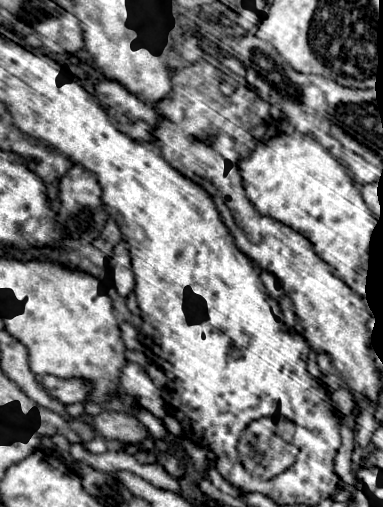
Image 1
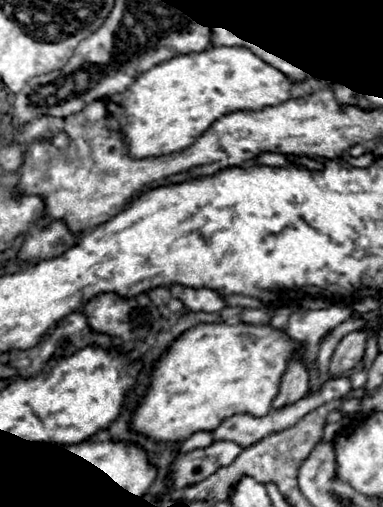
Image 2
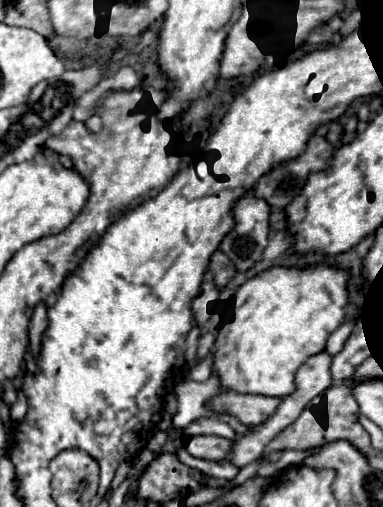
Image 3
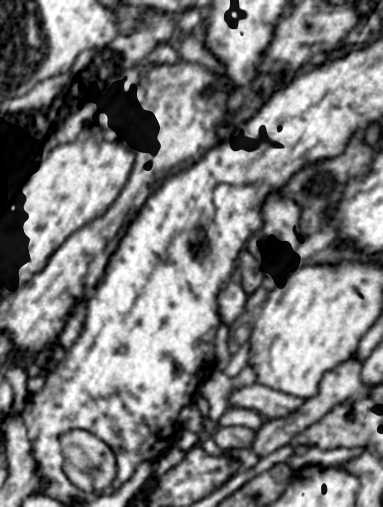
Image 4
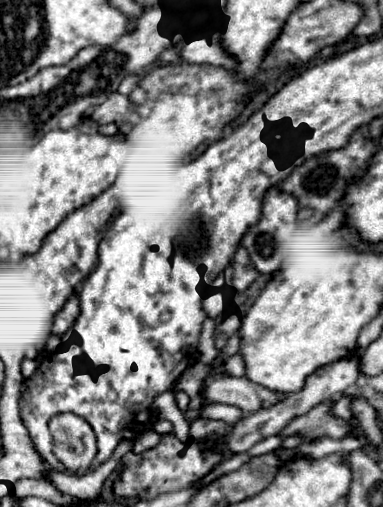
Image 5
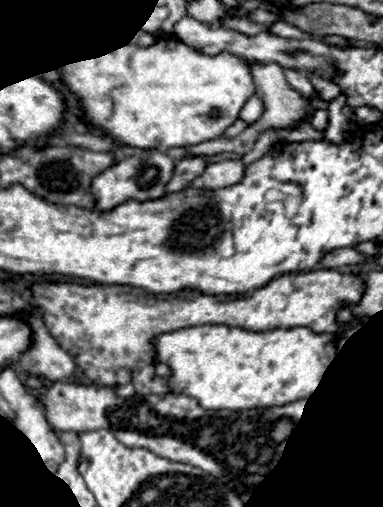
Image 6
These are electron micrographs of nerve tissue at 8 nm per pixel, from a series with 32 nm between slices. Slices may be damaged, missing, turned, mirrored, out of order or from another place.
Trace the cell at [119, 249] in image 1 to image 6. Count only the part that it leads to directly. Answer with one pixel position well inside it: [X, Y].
[222, 173]

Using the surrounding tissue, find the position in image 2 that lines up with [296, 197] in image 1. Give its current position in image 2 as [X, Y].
[191, 107]

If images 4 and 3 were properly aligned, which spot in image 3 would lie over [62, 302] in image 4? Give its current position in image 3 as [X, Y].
[23, 311]

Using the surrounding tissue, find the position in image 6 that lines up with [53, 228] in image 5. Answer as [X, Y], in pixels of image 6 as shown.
[278, 332]

